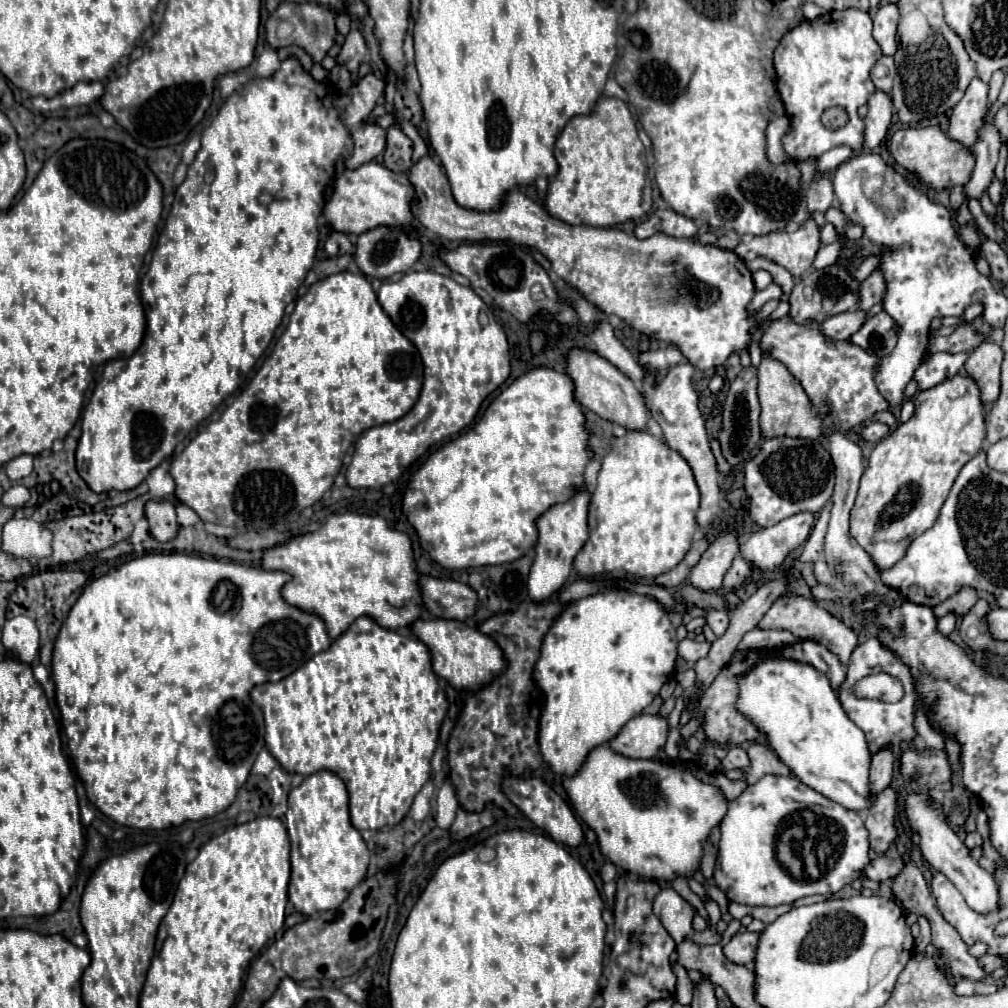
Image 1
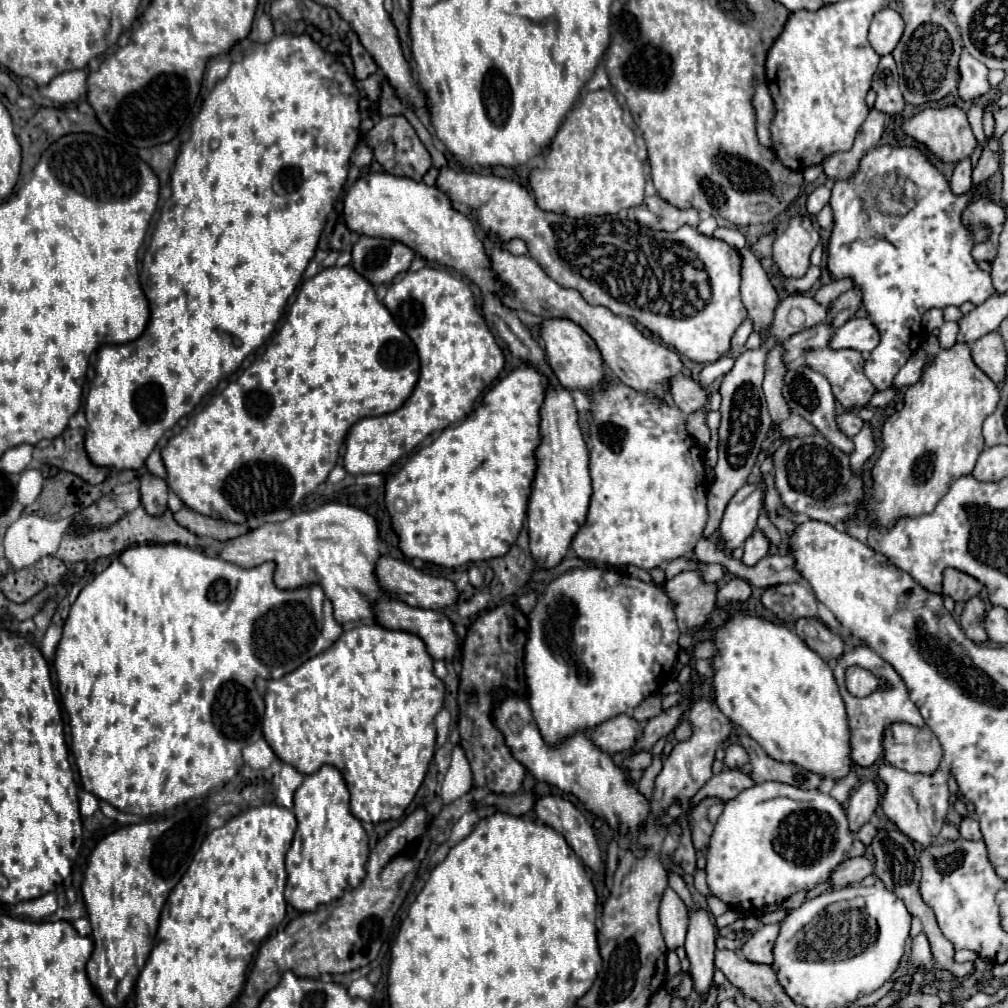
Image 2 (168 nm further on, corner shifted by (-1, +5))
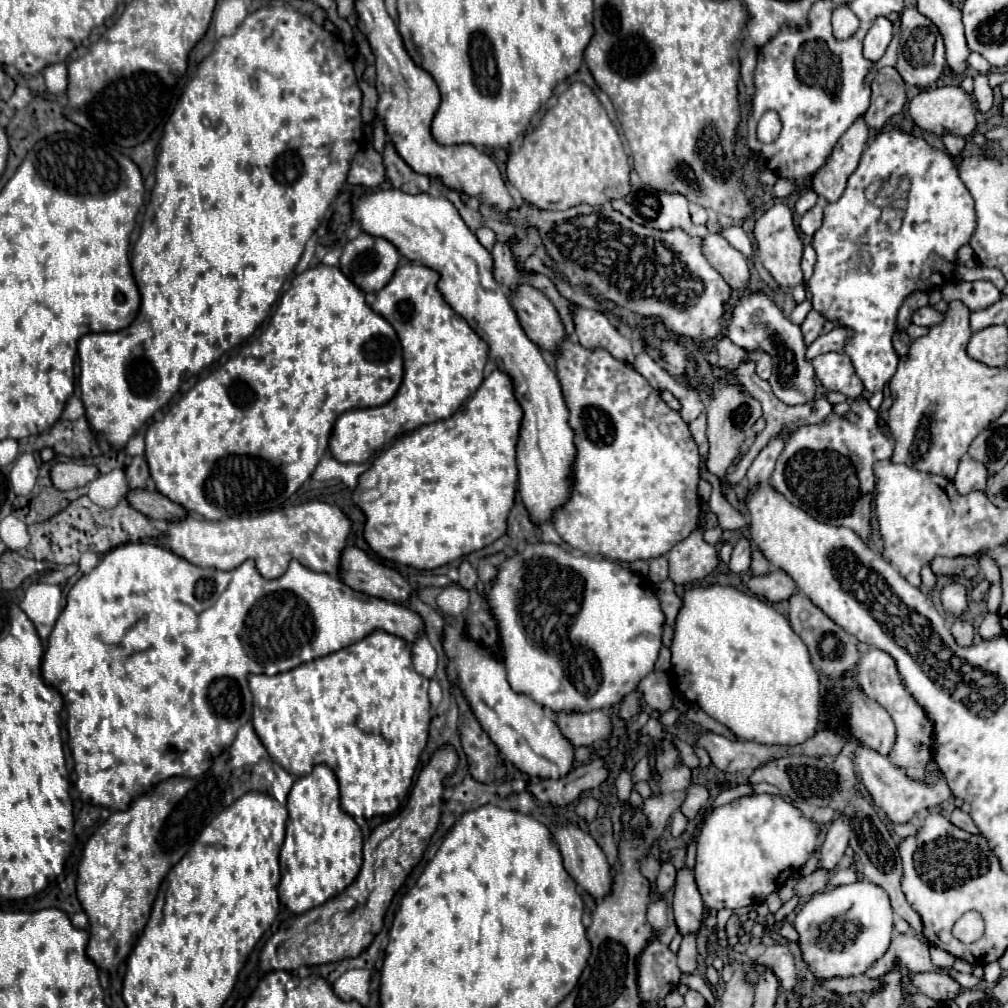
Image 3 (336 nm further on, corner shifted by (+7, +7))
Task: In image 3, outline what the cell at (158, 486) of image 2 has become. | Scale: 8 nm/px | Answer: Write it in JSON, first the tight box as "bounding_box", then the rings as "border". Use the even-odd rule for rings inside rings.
{"bounding_box":[126,457,150,489],"border":[[[144,457],[130,459],[130,465],[126,467],[126,479],[130,489],[146,489],[146,483],[150,479],[150,469]]]}

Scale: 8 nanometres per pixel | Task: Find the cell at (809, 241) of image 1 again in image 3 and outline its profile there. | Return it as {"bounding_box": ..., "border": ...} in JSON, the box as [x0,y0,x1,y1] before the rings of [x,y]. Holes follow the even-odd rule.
{"bounding_box":[754,203,802,287],"border":[[[778,203],[774,207],[770,207],[758,221],[754,227],[754,237],[758,241],[758,261],[764,265],[764,269],[776,279],[776,283],[780,287],[794,287],[798,283],[802,283],[802,269],[800,269],[800,259],[802,259],[802,239],[794,227],[794,219],[792,219],[792,211]]]}

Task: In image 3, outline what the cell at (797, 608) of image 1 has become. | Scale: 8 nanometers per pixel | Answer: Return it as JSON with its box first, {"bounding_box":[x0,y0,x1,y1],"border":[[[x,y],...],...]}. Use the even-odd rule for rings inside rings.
{"bounding_box":[748,569,796,603],"border":[[[772,569],[766,577],[752,577],[748,581],[748,589],[756,597],[764,597],[770,603],[788,601],[792,593],[796,593],[796,583],[782,569]]]}

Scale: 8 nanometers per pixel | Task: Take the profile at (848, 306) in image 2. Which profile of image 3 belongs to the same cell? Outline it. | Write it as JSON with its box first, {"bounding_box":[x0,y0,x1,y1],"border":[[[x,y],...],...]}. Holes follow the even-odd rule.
{"bounding_box":[800,309,826,345],"border":[[[812,309],[812,311],[808,313],[808,317],[804,319],[804,323],[800,325],[802,331],[804,331],[804,341],[806,341],[806,345],[810,345],[810,343],[822,333],[824,323],[826,323],[824,315],[822,315],[822,313],[816,313],[816,309]]]}

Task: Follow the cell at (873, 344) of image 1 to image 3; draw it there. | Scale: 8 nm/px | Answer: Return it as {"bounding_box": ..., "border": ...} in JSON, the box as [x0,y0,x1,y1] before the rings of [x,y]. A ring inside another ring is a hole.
{"bounding_box":[806,327,852,359],"border":[[[834,327],[828,333],[822,333],[806,351],[806,359],[814,359],[820,353],[830,353],[830,351],[842,351],[846,341],[852,337],[852,331],[848,327]]]}

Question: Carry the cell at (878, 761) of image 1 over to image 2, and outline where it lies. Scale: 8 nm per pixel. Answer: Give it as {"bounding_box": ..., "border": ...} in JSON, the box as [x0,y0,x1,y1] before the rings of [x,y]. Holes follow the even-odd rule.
{"bounding_box":[846,783,878,833],"border":[[[862,783],[850,797],[846,807],[846,817],[850,823],[850,831],[858,833],[858,829],[870,821],[878,805],[878,785],[876,783]]]}

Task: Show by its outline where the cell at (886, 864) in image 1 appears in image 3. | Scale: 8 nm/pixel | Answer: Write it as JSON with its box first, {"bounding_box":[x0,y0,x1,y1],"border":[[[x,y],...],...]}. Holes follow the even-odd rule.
{"bounding_box":[796,869,832,897],"border":[[[816,869],[814,873],[800,879],[796,893],[800,897],[812,897],[814,893],[820,893],[826,889],[826,885],[830,883],[830,877],[832,877],[832,873],[824,873],[824,869]]]}

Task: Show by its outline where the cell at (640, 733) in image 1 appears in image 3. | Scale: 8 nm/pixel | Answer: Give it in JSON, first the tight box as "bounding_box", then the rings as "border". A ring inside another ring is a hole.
{"bounding_box":[558,711,612,747],"border":[[[604,711],[558,713],[558,727],[574,747],[590,747],[610,737],[612,719]]]}

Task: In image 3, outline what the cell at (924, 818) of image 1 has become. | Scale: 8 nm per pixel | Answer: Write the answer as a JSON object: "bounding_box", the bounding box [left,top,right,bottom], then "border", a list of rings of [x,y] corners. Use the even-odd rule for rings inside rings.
{"bounding_box":[854,747,950,825],"border":[[[860,747],[858,749],[858,755],[854,759],[854,765],[856,765],[856,771],[864,783],[864,787],[868,789],[868,793],[872,795],[874,799],[874,805],[892,821],[892,823],[898,823],[898,825],[904,825],[908,821],[912,821],[920,811],[924,809],[930,809],[930,807],[938,807],[944,803],[944,799],[950,797],[950,789],[948,789],[948,783],[946,779],[942,777],[936,761],[932,759],[928,763],[928,771],[936,773],[936,781],[930,783],[930,781],[916,781],[912,777],[908,777],[906,769],[900,769],[896,765],[892,765],[892,761],[872,749],[866,749],[866,747]]]}

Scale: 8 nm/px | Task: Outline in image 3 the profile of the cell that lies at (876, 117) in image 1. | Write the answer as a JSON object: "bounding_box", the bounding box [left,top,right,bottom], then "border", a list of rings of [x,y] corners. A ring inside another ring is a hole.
{"bounding_box":[812,117,870,201],"border":[[[858,117],[854,125],[838,139],[828,161],[812,177],[812,189],[820,197],[824,197],[826,201],[836,201],[842,195],[848,177],[860,163],[860,155],[868,141],[868,133],[870,131],[866,121]]]}

